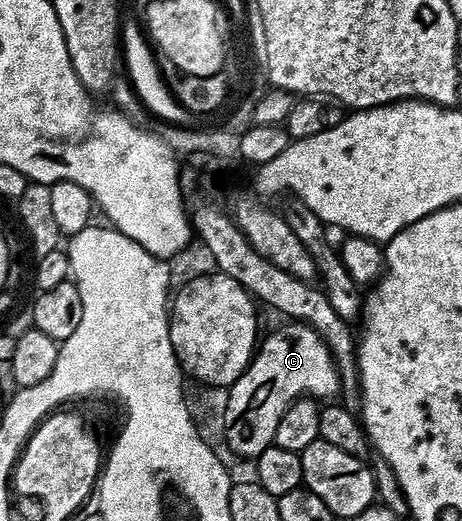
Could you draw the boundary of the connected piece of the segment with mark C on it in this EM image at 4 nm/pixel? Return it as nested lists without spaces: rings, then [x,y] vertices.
[[[284,322],[286,324],[282,325],[281,328],[276,328],[272,333],[265,335],[263,339],[261,339],[261,343],[264,346],[264,350],[260,353],[259,360],[256,360],[256,363],[250,368],[250,372],[248,374],[242,374],[240,376],[240,382],[238,382],[238,386],[234,388],[234,392],[229,394],[229,398],[226,401],[228,405],[228,414],[224,415],[224,424],[221,426],[220,430],[230,438],[230,442],[232,442],[232,446],[236,448],[236,450],[240,450],[240,452],[259,452],[269,447],[272,443],[274,432],[277,429],[278,421],[282,418],[282,414],[285,413],[285,410],[289,405],[293,403],[294,400],[299,399],[303,396],[313,396],[316,398],[321,398],[320,396],[328,396],[324,398],[330,398],[332,394],[337,395],[339,393],[340,387],[340,375],[338,375],[338,370],[336,368],[335,362],[332,360],[331,354],[328,352],[328,346],[326,342],[315,332],[315,330],[306,323],[301,322]]]

